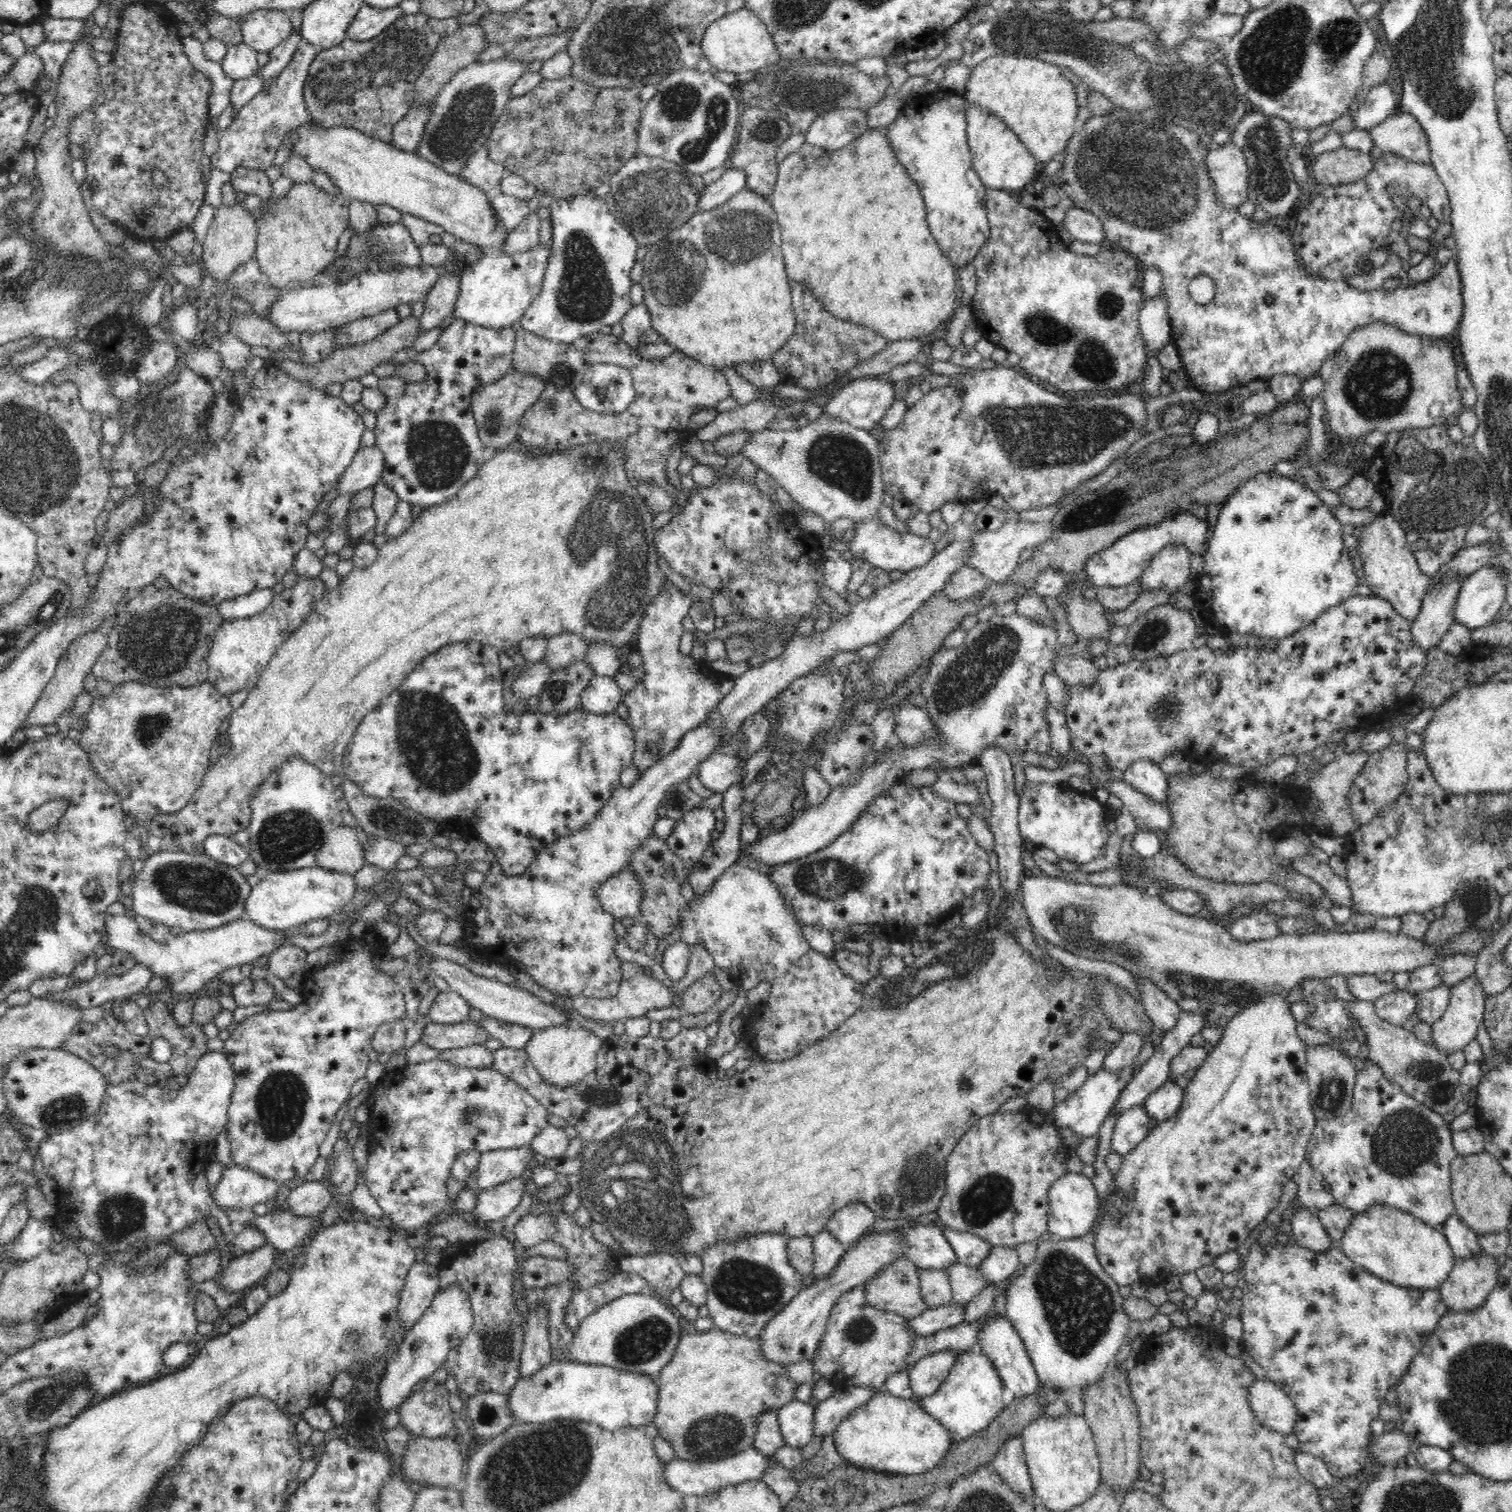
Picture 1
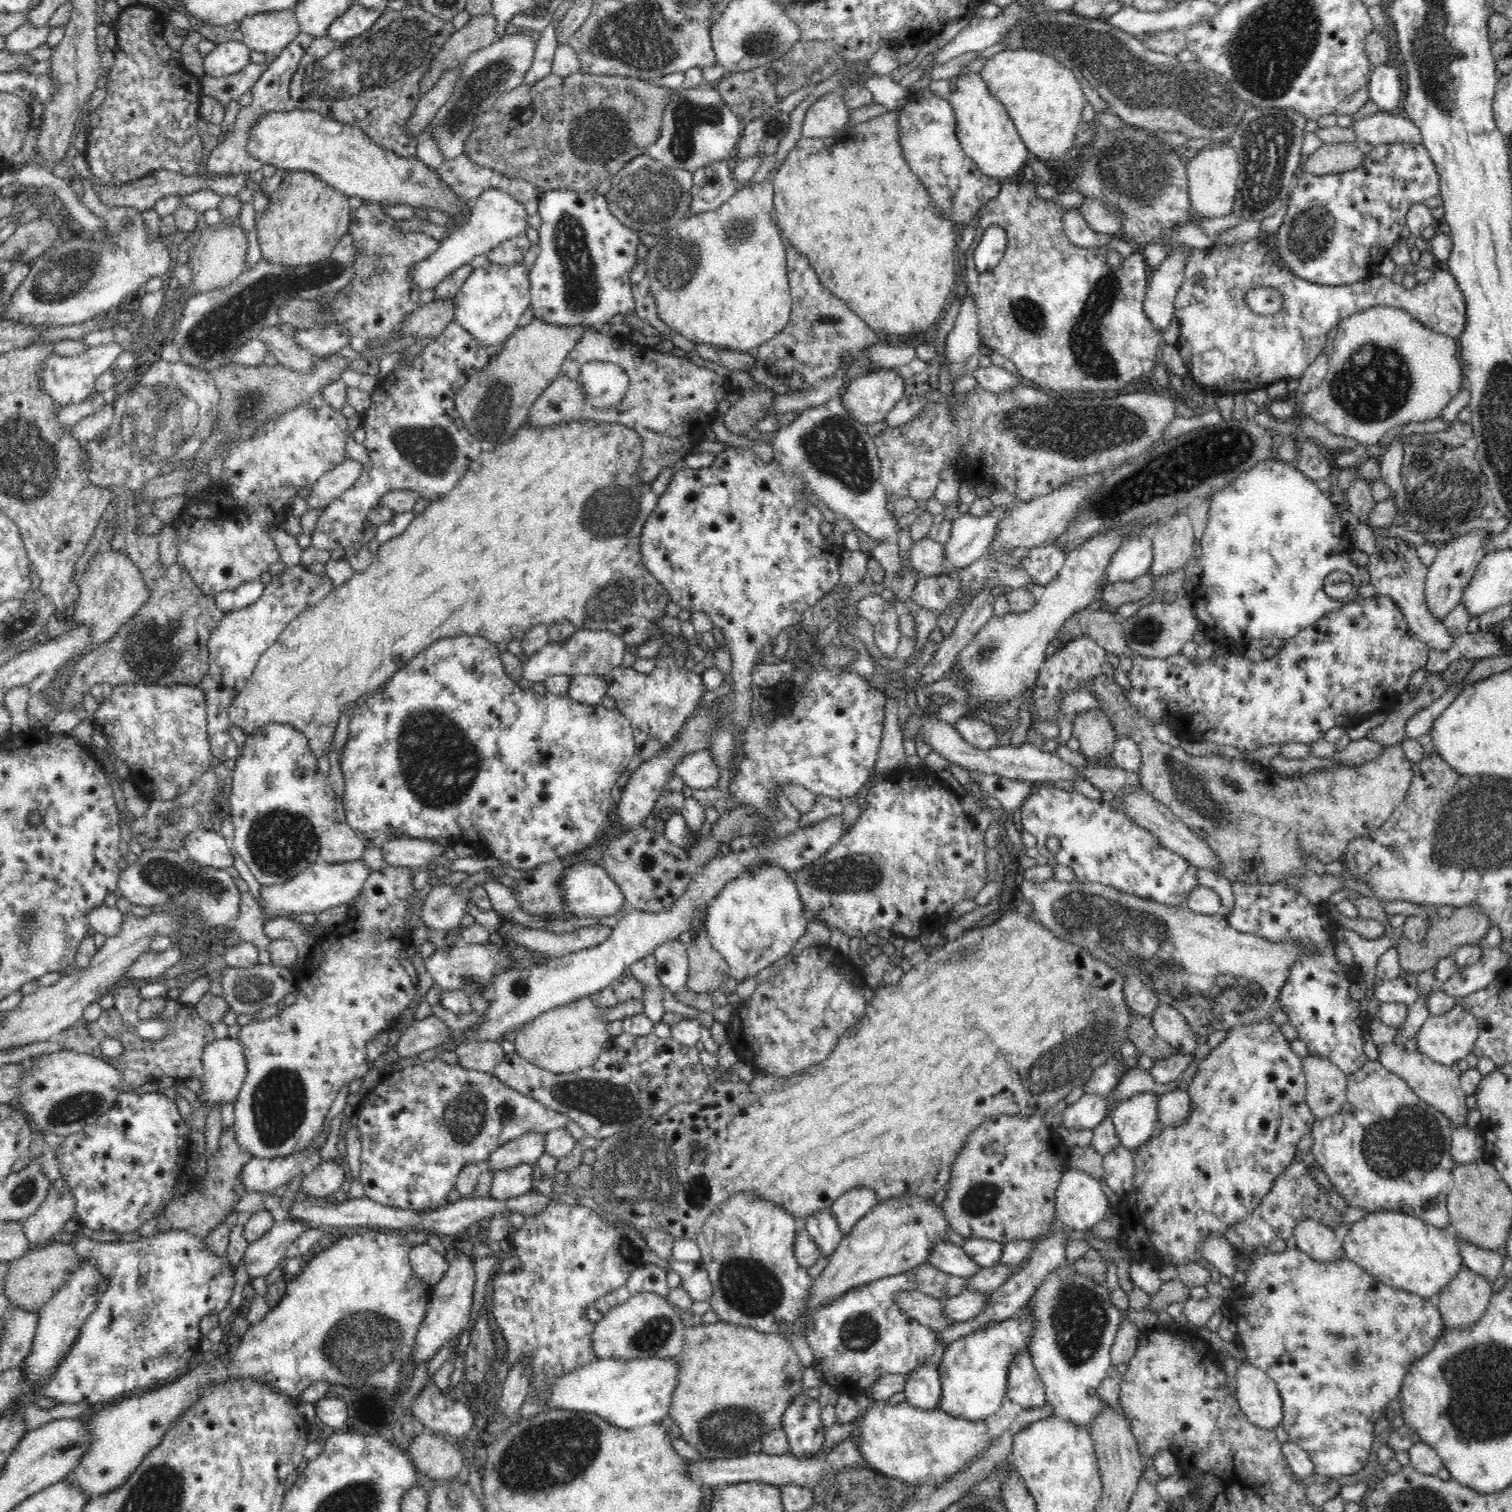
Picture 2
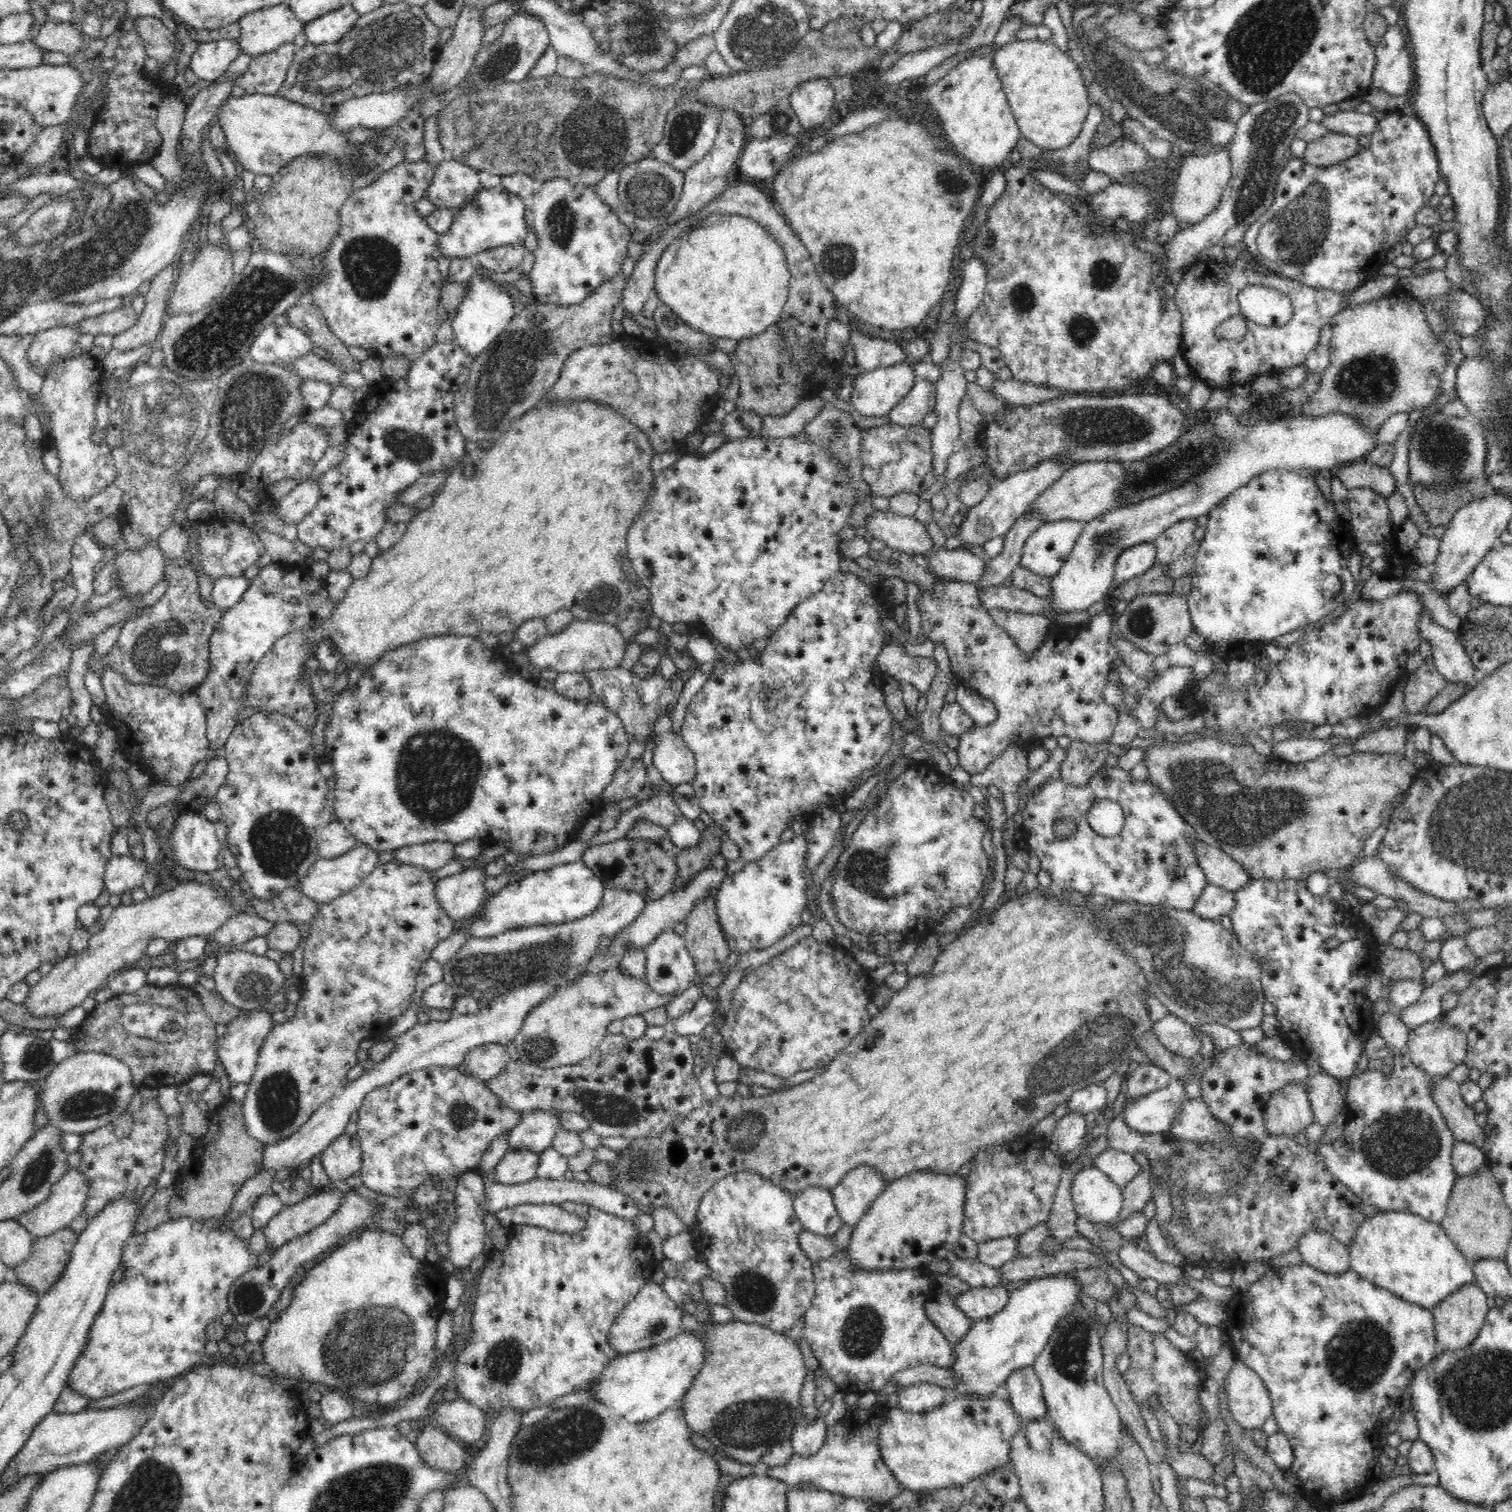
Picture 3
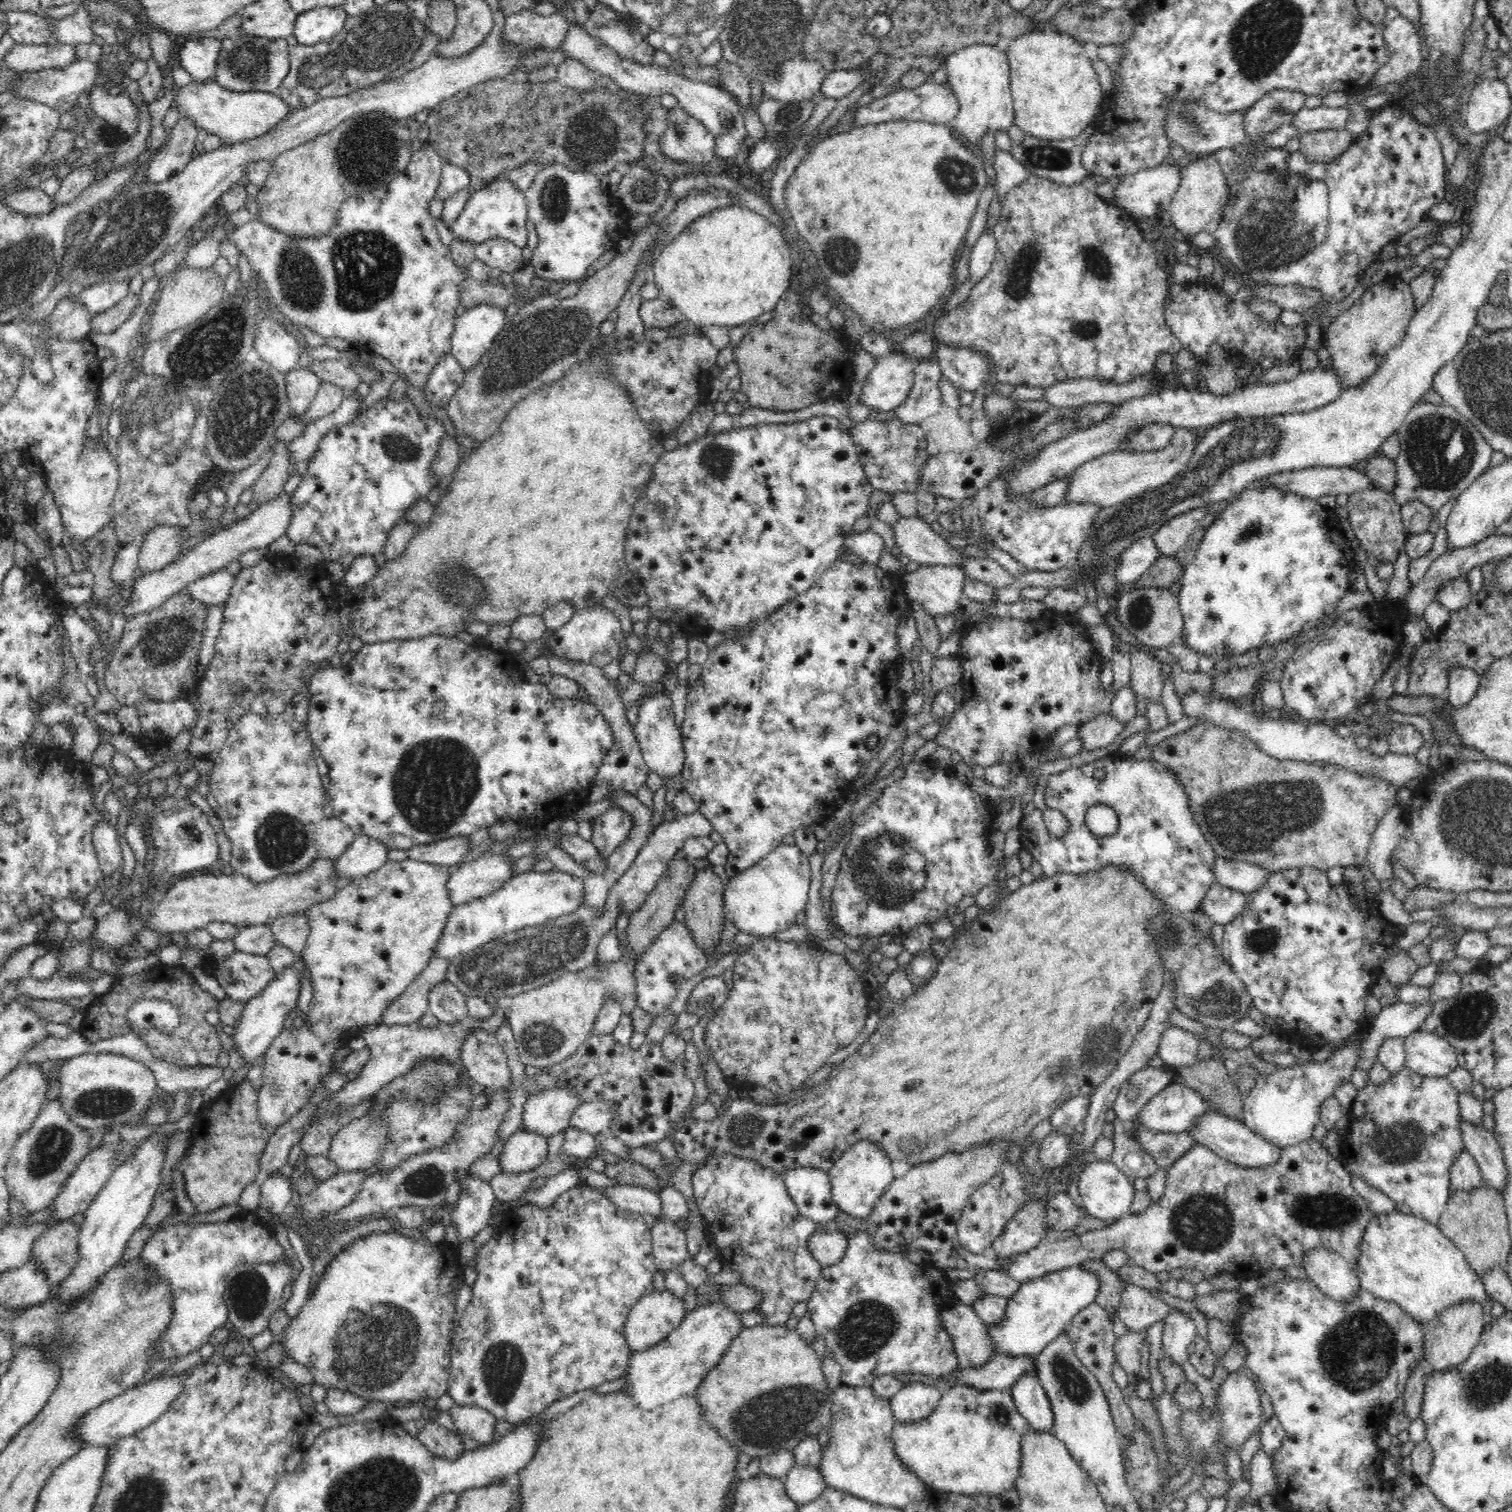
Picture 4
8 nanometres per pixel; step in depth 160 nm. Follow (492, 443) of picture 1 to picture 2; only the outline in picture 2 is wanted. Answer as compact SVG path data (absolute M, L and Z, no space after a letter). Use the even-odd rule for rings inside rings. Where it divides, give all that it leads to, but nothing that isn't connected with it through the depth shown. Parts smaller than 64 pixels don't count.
M533 317L526 326L517 327L504 341L502 354L492 358L490 364L476 372L456 394L456 411L465 428L478 441L489 440L499 444L501 436L522 427L533 404L560 373L568 354L580 342L584 332L591 329L595 328L592 325L552 325L538 317Z

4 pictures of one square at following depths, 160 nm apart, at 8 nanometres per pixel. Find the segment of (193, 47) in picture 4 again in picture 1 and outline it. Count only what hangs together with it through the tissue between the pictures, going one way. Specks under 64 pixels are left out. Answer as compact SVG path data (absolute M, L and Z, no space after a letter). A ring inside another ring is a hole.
M242 42L237 45L229 44L228 52L222 59L224 72L234 80L242 80L254 76L258 68L256 61L257 50Z

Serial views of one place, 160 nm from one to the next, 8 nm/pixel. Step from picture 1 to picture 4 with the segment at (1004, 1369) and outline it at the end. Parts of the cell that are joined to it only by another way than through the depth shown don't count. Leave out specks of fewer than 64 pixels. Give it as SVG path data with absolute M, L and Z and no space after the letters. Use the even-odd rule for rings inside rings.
M1027 1373L1012 1386L1010 1393L1020 1414L1034 1431L1051 1431L1054 1413L1046 1389L1034 1373Z

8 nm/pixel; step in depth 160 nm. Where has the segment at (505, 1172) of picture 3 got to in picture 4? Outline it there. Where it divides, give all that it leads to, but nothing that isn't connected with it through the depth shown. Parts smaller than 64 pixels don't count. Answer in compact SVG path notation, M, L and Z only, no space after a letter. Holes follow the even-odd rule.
M521 1126L505 1140L498 1161L508 1173L528 1172L544 1163L548 1153L546 1136Z

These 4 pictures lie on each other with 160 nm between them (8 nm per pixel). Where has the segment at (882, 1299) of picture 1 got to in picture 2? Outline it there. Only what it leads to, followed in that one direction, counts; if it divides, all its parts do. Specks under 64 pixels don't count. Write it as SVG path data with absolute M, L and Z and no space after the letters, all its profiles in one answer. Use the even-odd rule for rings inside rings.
M918 1290L900 1292L894 1301L913 1320L930 1327L937 1334L956 1324L945 1314L943 1300L934 1299Z

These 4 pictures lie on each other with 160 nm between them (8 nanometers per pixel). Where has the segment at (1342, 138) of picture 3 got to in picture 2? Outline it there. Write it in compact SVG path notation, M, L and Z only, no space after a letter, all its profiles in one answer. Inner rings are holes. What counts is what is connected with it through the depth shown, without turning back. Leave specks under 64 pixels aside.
M1356 141L1322 143L1322 146L1314 154L1310 154L1306 160L1304 170L1320 176L1351 171L1363 163L1364 156L1358 150Z

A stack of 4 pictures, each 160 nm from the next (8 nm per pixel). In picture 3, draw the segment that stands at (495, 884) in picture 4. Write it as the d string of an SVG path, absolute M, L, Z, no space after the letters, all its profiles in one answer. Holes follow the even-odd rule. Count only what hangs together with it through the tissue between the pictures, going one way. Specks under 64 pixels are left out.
M465 868L459 874L436 882L436 897L442 910L450 918L468 919L479 910L487 898L483 869Z

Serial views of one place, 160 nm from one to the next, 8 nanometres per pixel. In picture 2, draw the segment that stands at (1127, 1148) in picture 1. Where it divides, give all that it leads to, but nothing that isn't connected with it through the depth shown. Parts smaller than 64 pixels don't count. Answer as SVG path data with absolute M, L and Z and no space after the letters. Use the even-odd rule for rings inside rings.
M1138 1092L1116 1106L1110 1115L1120 1144L1135 1150L1150 1140L1158 1122L1159 1100L1156 1092Z

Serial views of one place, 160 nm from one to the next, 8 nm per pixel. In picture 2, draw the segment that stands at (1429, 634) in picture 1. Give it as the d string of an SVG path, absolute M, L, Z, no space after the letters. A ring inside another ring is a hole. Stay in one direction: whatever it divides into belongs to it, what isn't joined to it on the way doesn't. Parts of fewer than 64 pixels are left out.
M1472 529L1465 535L1455 537L1444 544L1429 566L1425 580L1426 603L1428 603L1428 611L1440 622L1443 622L1445 616L1462 601L1465 588L1474 576L1480 561L1486 556L1489 535L1491 533L1488 534L1484 530Z

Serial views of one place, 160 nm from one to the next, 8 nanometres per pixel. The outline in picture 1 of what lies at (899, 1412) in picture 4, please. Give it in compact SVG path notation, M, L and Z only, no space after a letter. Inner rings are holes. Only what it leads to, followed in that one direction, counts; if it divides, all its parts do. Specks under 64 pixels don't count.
M942 1351L932 1353L916 1361L908 1371L913 1398L918 1400L932 1396L948 1379L952 1366L961 1352Z

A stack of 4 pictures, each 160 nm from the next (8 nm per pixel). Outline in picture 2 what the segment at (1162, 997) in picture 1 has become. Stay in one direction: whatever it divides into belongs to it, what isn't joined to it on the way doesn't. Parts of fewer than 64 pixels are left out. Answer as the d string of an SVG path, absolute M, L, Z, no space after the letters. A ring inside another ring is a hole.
M1159 1003L1152 1012L1152 1026L1159 1037L1180 1054L1193 1054L1199 1045L1197 1033L1187 1023L1185 1016L1169 1004Z

